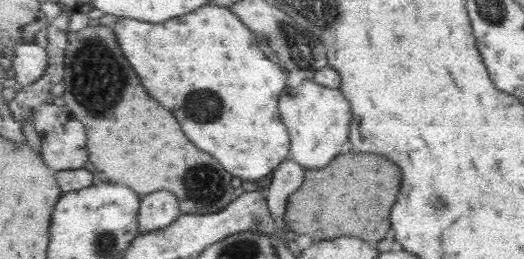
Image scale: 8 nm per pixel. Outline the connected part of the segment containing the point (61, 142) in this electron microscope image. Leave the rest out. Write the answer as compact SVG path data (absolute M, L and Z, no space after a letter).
M44 103L34 111L33 124L36 133L40 136L40 153L53 171L83 169L85 163L90 161L87 153L87 131L66 104L59 106Z

